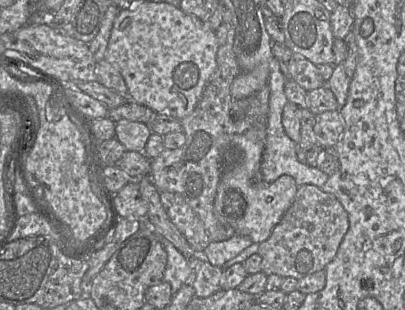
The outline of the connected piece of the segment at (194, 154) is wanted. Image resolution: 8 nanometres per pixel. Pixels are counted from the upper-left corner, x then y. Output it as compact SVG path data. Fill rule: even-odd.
M223 23L216 30L218 40L217 68L208 82L200 102L194 111L181 120L186 135L185 144L177 149L165 149L151 160L150 177L160 192L180 194L198 215L211 242L228 240L236 235L234 229L222 223L215 214L214 200L223 170L235 162L232 153L232 137L243 134L254 123L268 118L270 87L243 98L234 99L231 94L233 80L242 73L234 53L235 29Z

